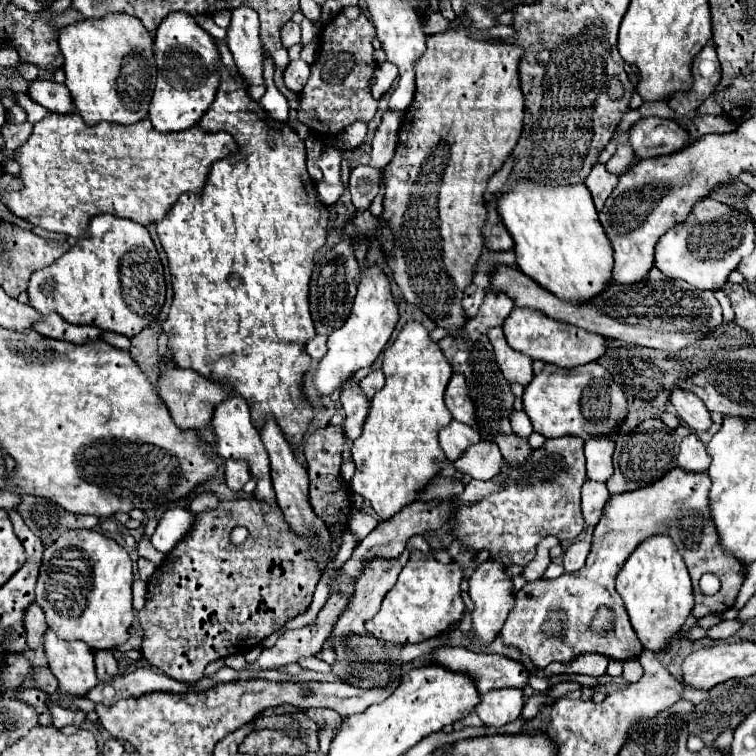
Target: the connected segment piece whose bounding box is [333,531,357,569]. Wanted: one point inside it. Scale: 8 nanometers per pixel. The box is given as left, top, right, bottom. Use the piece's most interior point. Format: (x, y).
(350, 541)

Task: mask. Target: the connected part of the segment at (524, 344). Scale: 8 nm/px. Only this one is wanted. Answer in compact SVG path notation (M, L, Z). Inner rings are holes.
M513 309L503 323L503 333L515 351L521 351L531 359L553 363L557 367L579 367L597 361L605 353L605 339L601 335L593 335L569 323L553 321L535 309Z

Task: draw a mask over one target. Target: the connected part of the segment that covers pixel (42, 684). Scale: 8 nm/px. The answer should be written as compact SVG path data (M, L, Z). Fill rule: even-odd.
M47 667L35 669L35 685L39 689L51 689L51 693L55 693L59 689L59 683L55 679L55 675Z

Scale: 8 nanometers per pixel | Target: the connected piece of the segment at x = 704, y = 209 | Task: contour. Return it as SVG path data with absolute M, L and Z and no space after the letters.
M701 199L693 205L687 221L669 229L655 247L655 267L669 279L683 279L695 289L719 289L725 285L729 273L755 247L755 223L743 211L719 203L715 199Z

